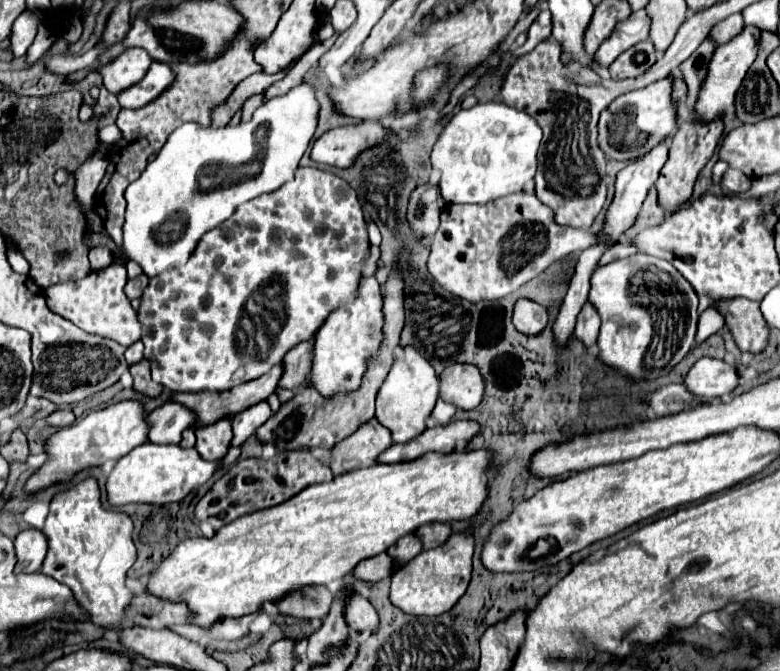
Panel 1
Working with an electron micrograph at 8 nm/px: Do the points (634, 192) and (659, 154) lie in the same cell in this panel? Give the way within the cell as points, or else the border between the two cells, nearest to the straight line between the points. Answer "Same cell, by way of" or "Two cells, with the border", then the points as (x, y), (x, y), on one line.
Same cell, by way of (637, 171)

